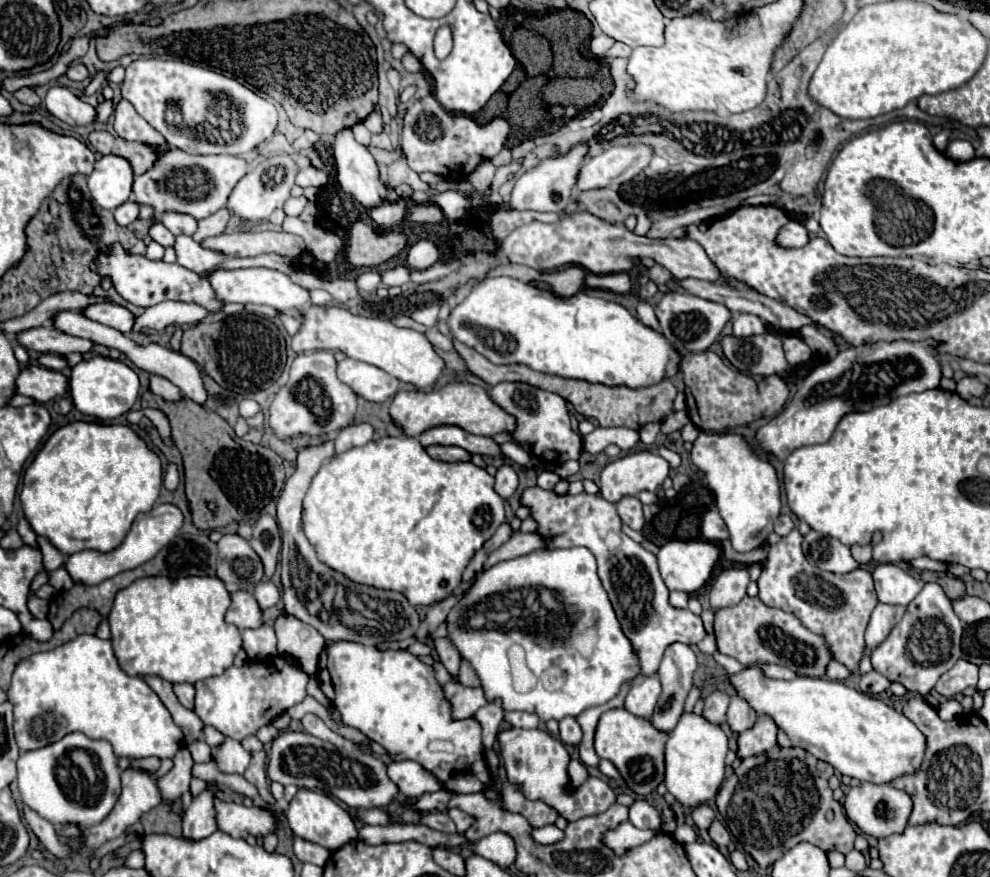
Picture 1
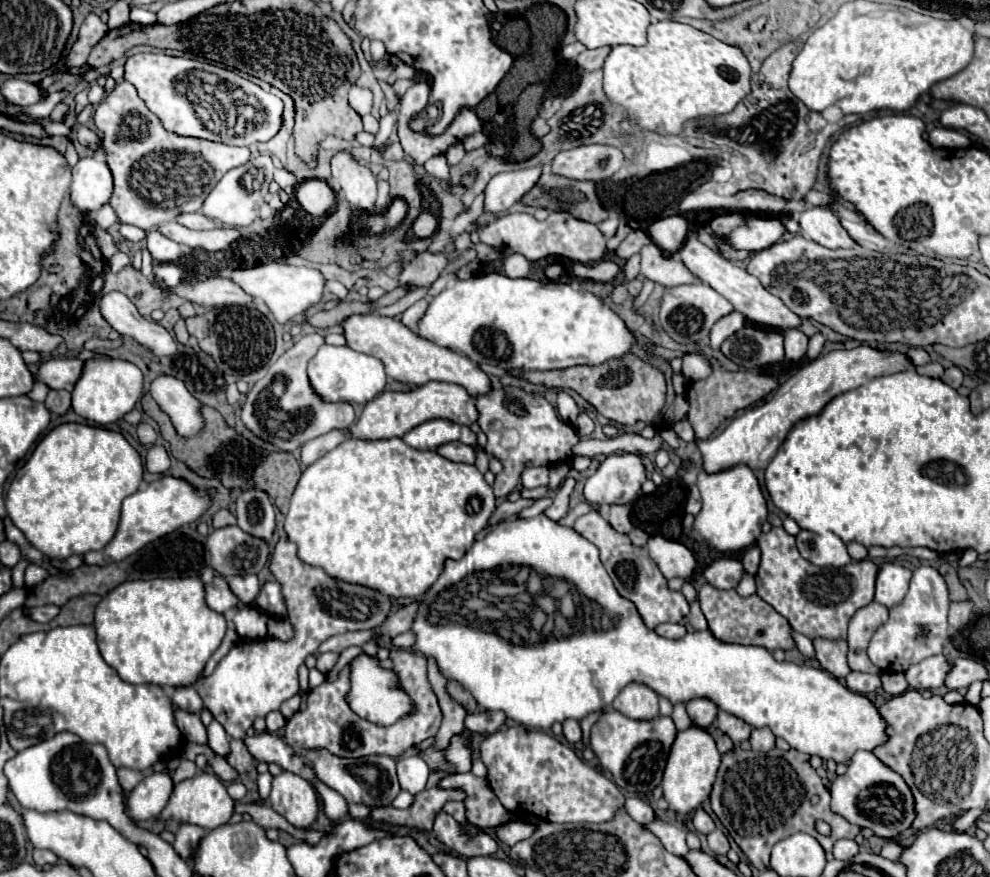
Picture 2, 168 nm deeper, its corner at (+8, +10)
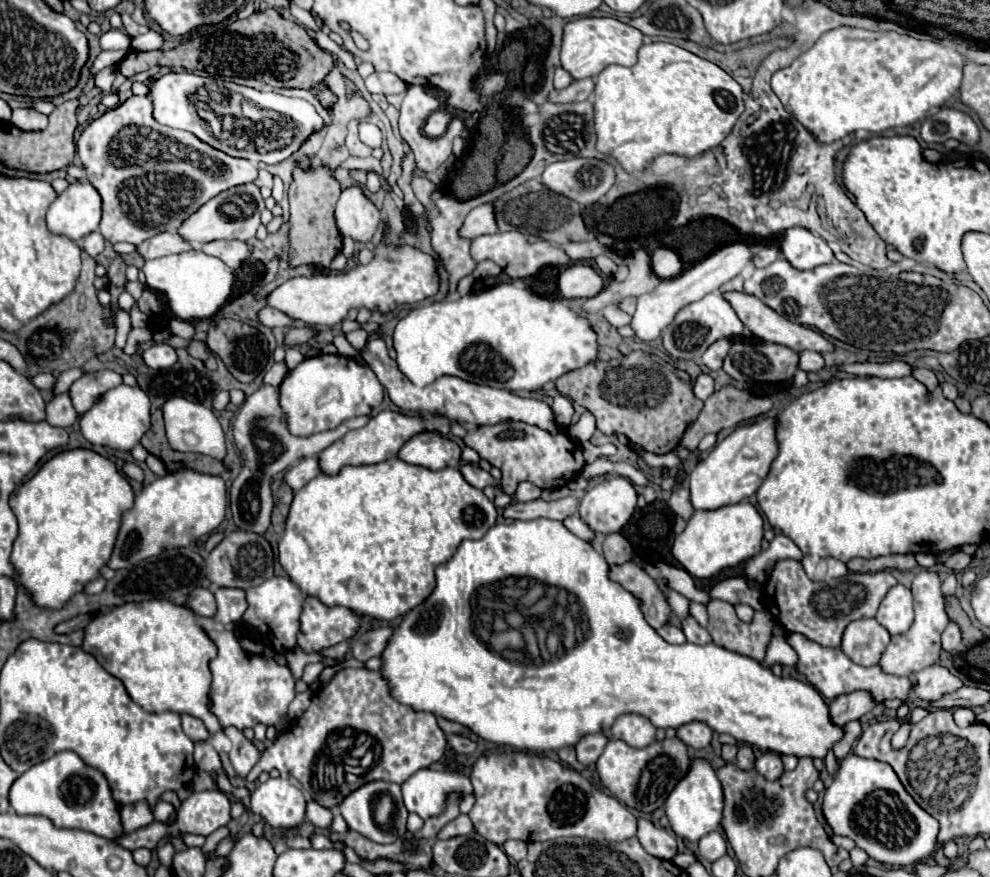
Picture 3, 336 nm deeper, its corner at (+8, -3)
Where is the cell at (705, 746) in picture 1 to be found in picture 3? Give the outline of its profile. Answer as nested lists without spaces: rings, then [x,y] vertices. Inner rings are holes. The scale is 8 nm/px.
[[[695,758],[687,770],[687,774],[677,782],[677,786],[671,790],[667,802],[665,802],[665,814],[671,822],[671,828],[677,836],[697,842],[701,836],[709,834],[711,830],[721,828],[721,812],[723,812],[723,790],[721,782],[705,758]]]

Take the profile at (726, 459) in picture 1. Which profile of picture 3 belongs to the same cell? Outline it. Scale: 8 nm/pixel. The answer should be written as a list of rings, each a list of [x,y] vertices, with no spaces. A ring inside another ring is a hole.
[[[741,500],[737,504],[727,504],[715,510],[695,510],[683,534],[675,538],[671,552],[675,560],[691,576],[709,578],[723,568],[737,566],[739,562],[759,554],[761,540],[763,540],[763,516],[751,502]]]

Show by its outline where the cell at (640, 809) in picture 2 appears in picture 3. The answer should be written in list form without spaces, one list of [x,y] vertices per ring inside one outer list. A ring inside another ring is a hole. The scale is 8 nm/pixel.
[[[647,818],[637,820],[637,838],[651,856],[657,856],[661,860],[671,860],[677,852],[675,838],[665,828],[657,828]]]

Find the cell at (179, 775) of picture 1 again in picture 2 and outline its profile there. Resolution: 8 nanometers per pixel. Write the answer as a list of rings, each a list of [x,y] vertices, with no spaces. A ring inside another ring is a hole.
[[[167,773],[145,777],[131,793],[127,793],[127,811],[135,821],[153,819],[167,805],[173,791],[173,781]]]

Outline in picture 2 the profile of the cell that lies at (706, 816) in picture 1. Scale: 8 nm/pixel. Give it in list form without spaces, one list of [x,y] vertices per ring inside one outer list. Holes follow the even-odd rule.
[[[699,807],[697,811],[695,811],[695,815],[693,815],[693,825],[695,825],[695,829],[699,831],[699,833],[703,833],[703,835],[707,835],[709,831],[713,831],[715,829],[715,821]]]

